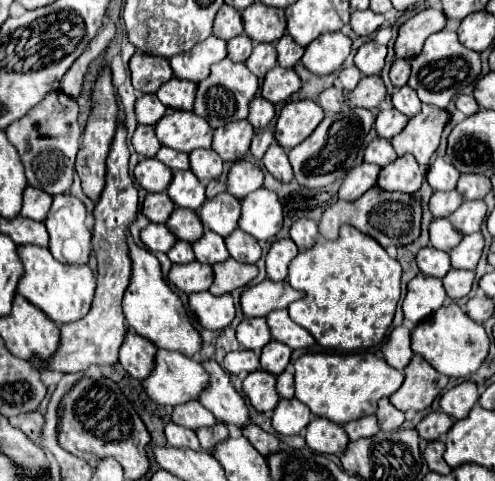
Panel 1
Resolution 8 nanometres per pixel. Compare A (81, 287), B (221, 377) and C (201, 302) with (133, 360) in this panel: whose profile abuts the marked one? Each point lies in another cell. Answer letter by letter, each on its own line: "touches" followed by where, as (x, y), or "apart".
A: apart
B: apart
C: apart

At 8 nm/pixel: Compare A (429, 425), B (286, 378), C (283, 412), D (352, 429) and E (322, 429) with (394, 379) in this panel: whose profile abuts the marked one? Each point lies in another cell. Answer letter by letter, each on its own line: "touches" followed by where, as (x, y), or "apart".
A: apart
B: touches (294, 380)
C: touches (305, 405)
D: touches (358, 418)
E: touches (328, 419)

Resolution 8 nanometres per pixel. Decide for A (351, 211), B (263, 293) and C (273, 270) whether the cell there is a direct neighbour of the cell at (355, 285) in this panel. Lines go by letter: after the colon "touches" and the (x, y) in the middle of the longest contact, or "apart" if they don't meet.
A: touches (359, 231)
B: touches (294, 289)
C: touches (289, 264)

